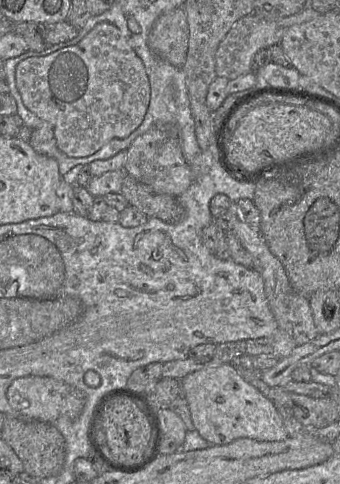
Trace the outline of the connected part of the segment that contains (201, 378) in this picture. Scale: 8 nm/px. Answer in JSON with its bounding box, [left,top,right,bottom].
[181,364,288,445]

